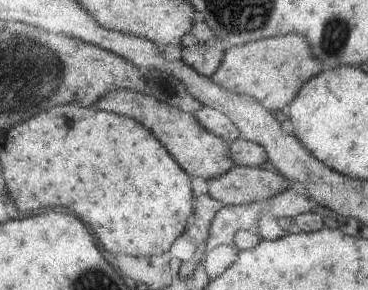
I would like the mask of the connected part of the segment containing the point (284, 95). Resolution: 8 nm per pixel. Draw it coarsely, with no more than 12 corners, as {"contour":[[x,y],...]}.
{"contour":[[281,35],[226,48],[211,81],[271,113],[323,71],[311,43]]}

